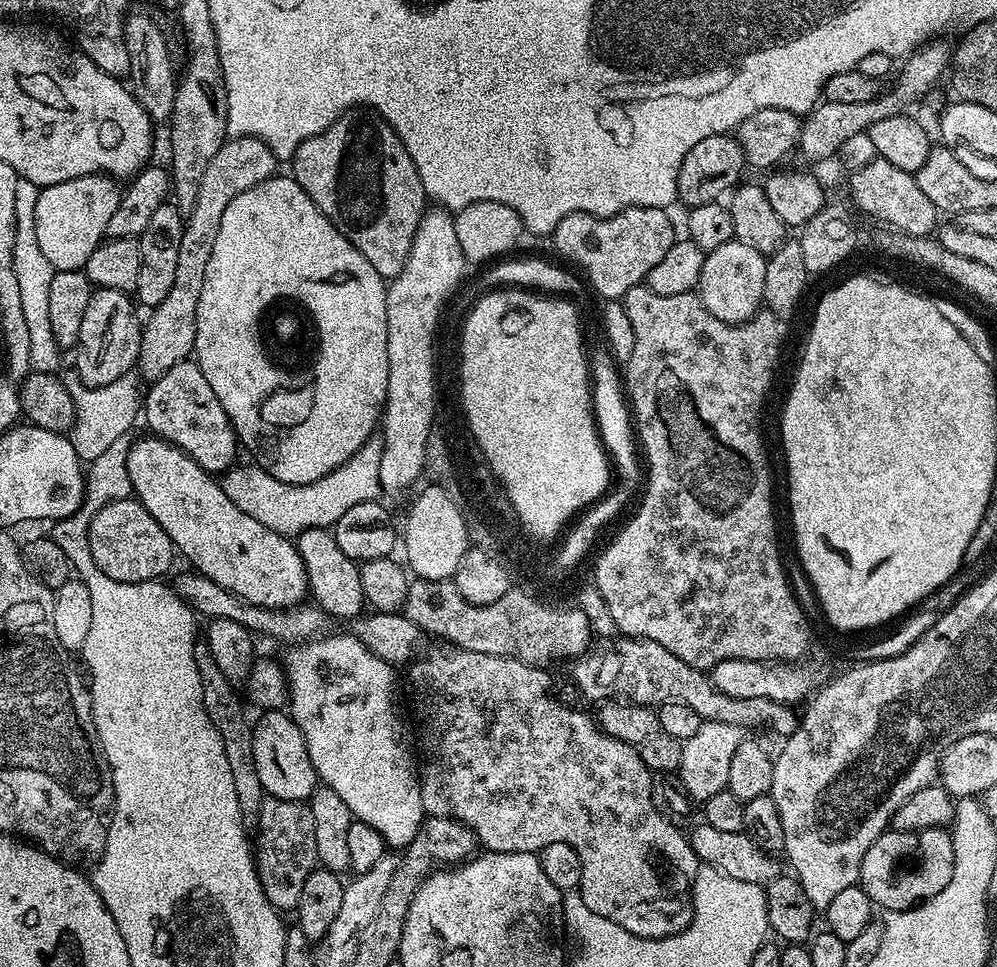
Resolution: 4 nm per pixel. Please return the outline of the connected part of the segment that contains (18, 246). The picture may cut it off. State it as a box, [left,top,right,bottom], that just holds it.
[14,179,62,372]

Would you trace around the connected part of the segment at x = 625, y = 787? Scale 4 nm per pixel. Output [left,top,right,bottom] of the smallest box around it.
[406,647,698,940]

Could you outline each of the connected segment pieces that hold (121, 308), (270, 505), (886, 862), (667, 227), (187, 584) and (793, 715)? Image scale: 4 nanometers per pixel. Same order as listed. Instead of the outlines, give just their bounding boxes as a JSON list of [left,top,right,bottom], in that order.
[[74,288,142,387],[223,434,383,538],[858,828,954,912],[554,208,678,302],[174,570,330,646],[571,638,798,738]]

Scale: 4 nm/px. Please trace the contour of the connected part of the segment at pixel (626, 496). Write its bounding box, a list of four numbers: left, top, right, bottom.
[559,346,642,564]

